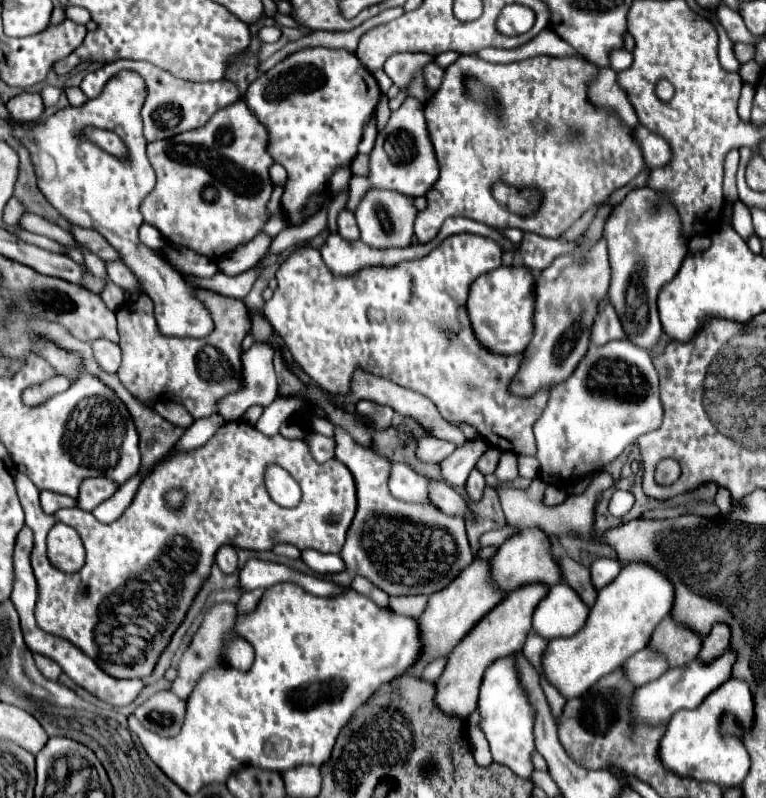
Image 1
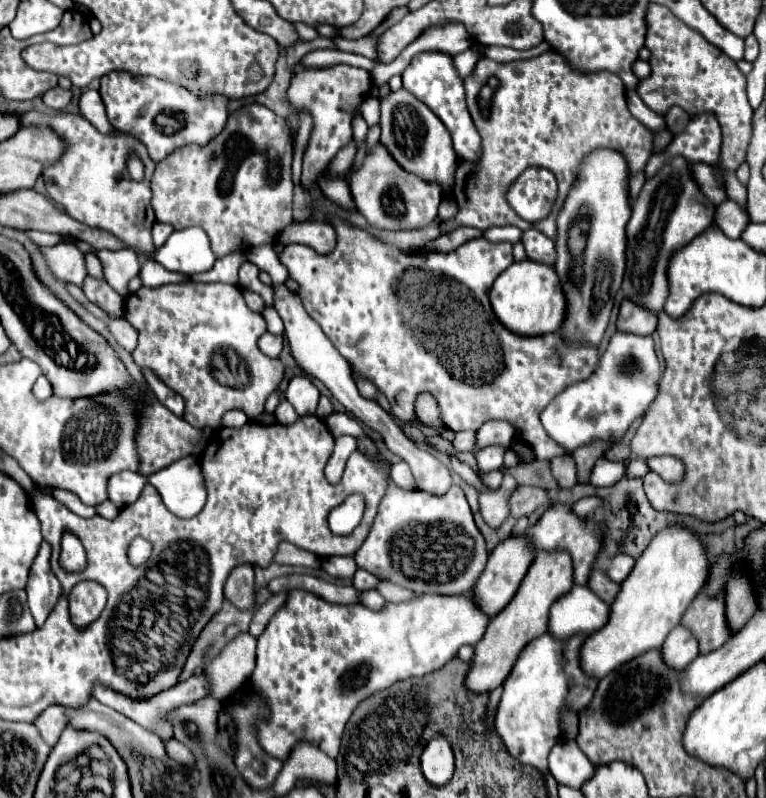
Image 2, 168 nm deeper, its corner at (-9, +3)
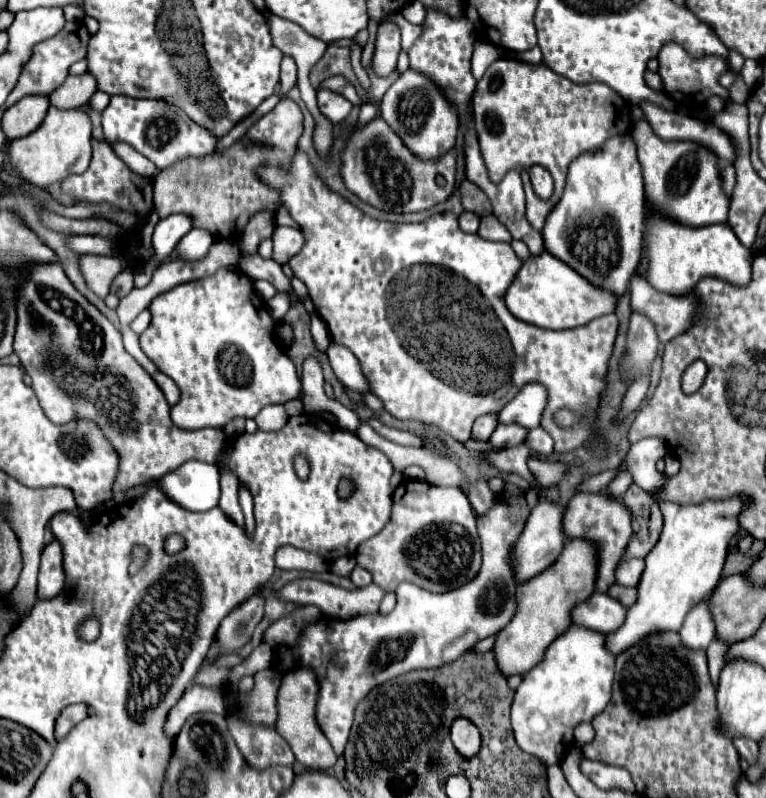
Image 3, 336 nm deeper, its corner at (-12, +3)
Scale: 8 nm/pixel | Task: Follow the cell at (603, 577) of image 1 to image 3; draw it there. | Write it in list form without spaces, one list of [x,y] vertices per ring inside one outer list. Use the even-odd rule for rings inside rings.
[[[625,559],[625,561],[619,563],[619,567],[615,571],[615,583],[635,587],[639,583],[639,579],[641,579],[643,569],[645,569],[643,559]]]

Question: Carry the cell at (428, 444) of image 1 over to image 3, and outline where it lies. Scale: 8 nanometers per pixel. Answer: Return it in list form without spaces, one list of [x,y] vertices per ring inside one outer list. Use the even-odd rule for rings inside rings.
[[[483,415],[483,417],[477,417],[475,423],[473,423],[473,431],[471,431],[471,437],[477,439],[477,441],[487,441],[491,437],[491,433],[495,431],[497,427],[497,415]]]

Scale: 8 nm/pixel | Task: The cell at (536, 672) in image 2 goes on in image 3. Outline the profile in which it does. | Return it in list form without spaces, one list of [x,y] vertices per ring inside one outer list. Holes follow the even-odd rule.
[[[571,625],[563,637],[557,637],[553,645],[547,647],[543,661],[523,675],[523,681],[515,691],[511,725],[519,749],[537,757],[547,767],[559,763],[565,749],[573,743],[575,725],[591,721],[607,707],[613,671],[615,657],[605,649],[605,635]]]

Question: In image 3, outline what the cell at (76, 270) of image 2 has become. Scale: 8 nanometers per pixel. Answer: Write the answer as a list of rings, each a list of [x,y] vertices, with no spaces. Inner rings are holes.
[[[81,255],[79,269],[87,283],[87,287],[99,297],[105,299],[109,295],[109,285],[117,273],[121,273],[121,265],[117,257],[103,255]]]

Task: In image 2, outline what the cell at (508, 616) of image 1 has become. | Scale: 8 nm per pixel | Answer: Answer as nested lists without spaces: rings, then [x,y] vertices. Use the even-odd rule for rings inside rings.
[[[540,551],[534,559],[534,565],[528,569],[522,585],[518,587],[512,601],[490,621],[484,637],[476,643],[476,655],[472,659],[472,669],[468,673],[468,689],[474,693],[494,691],[510,675],[520,651],[536,637],[548,631],[550,607],[556,599],[572,589],[572,559],[568,551]]]

